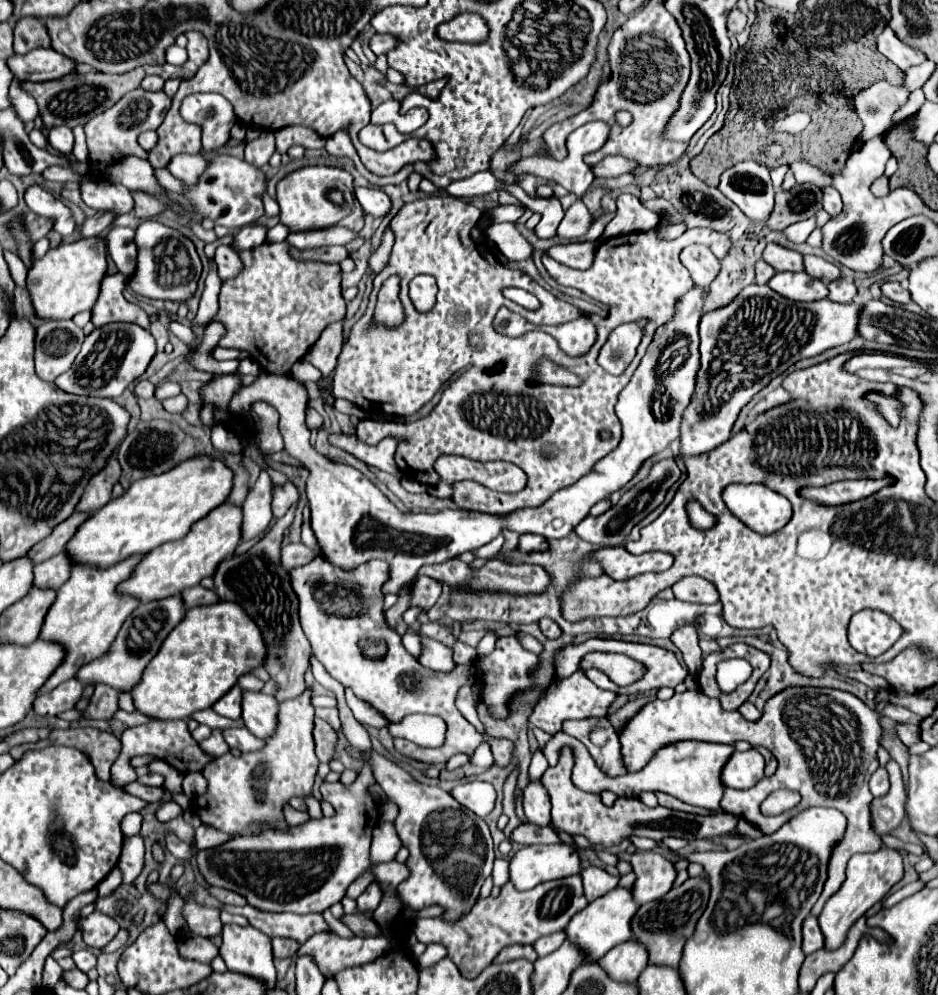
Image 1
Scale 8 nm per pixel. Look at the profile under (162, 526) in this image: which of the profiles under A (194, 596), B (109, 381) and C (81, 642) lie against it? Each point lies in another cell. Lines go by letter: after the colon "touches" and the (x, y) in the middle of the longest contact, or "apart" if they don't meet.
A: apart
B: apart
C: touches (111, 564)

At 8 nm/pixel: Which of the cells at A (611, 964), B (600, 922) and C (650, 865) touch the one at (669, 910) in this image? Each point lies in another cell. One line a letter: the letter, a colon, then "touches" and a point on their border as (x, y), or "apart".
A: touches (645, 948)
B: touches (630, 922)
C: touches (657, 899)

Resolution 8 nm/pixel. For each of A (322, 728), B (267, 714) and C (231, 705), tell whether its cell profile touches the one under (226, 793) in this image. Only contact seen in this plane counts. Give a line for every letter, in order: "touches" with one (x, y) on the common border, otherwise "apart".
A: touches (313, 740)
B: touches (276, 722)
C: apart

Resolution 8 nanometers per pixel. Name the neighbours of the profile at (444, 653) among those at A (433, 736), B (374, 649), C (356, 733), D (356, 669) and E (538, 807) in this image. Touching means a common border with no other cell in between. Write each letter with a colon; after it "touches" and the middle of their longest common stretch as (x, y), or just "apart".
A: apart
B: apart
C: apart
D: touches (434, 670)
E: apart

